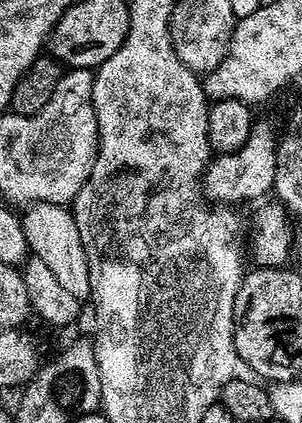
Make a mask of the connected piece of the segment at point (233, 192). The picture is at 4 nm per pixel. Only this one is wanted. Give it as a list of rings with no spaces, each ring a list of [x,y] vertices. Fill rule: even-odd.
[[[253,120],[252,130],[242,147],[233,153],[221,153],[213,156],[204,169],[202,188],[204,196],[213,203],[233,206],[236,201],[264,199],[274,190],[274,171],[276,170],[277,130],[272,130],[268,121]],[[267,193],[269,193],[267,195]],[[255,197],[260,197],[256,198]]]

